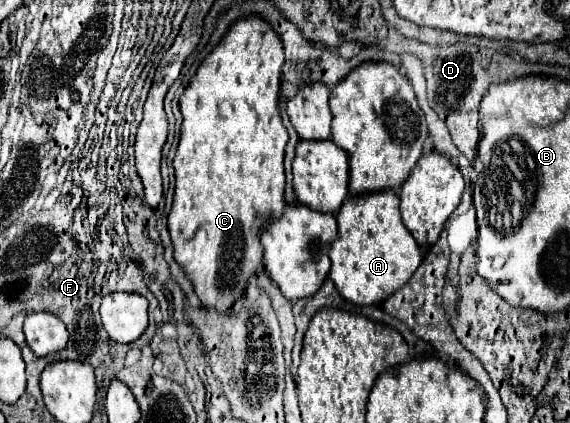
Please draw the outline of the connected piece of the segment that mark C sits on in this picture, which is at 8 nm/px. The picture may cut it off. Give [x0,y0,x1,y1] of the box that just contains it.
[167,16,287,314]

